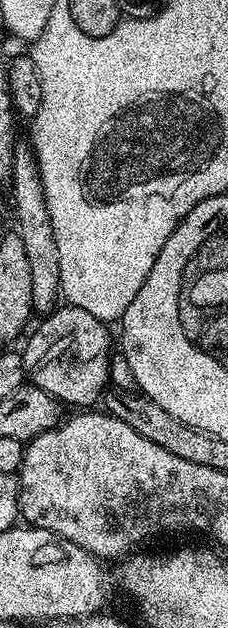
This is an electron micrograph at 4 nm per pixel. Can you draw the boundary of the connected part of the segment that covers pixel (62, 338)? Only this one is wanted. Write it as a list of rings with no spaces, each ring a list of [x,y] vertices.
[[[69,304],[59,305],[39,322],[34,331],[29,331],[26,347],[20,350],[29,385],[48,392],[59,403],[74,406],[70,408],[93,407],[110,382],[112,347],[107,323]]]

